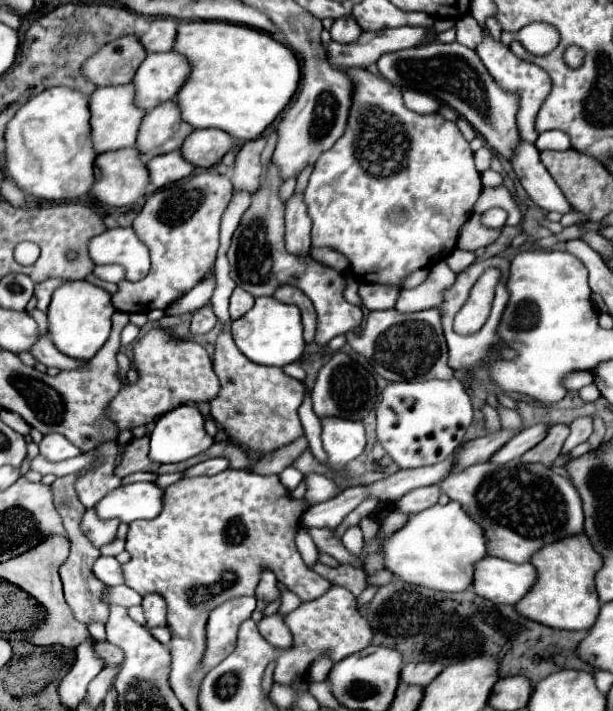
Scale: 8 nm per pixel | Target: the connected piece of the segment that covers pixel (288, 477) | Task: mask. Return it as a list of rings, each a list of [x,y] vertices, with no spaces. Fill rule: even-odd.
[[[293,466],[287,467],[279,475],[281,483],[290,491],[293,491],[303,480],[304,475]]]

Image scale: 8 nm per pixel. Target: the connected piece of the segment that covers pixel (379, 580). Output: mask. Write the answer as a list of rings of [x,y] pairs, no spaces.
[[[377,570],[377,572],[373,572],[371,576],[367,576],[367,584],[379,588],[379,586],[387,584],[391,578],[393,578],[393,574],[389,574],[387,570]]]

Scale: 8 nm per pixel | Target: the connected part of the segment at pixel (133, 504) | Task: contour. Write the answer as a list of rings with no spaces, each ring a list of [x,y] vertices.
[[[135,482],[119,486],[105,494],[93,510],[101,520],[117,518],[121,522],[133,522],[139,518],[155,518],[163,508],[163,490],[153,482]]]

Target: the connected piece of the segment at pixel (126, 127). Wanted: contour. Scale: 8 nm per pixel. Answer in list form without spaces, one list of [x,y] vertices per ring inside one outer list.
[[[133,84],[97,88],[89,96],[89,112],[91,112],[91,118],[89,118],[91,140],[93,140],[93,148],[97,154],[135,146],[137,130],[139,130],[139,124],[141,124],[141,118],[145,112],[141,112],[137,106],[133,106]]]

